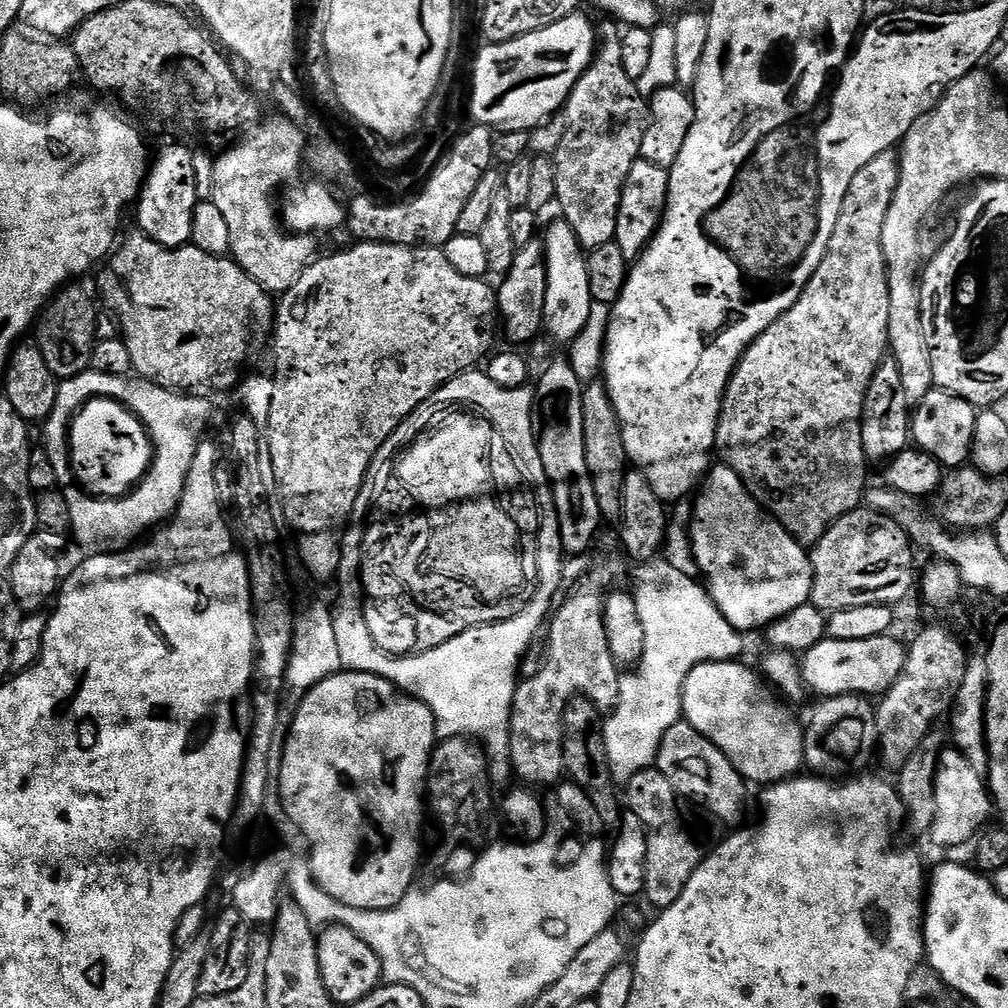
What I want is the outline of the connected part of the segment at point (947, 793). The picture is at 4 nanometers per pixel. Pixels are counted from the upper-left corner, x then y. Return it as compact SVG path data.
M955 746L945 747L938 762L936 817L930 840L944 848L956 848L968 839L971 841L989 823L988 815L993 815L993 812L994 801L985 777L978 770L974 770L974 766L970 766L970 762Z

